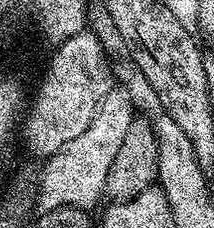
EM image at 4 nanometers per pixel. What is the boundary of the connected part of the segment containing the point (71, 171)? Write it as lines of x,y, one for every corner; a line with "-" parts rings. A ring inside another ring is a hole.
111,89
96,109
88,129
84,129
76,141
68,141
64,149
45,160
46,168
41,168
38,180
37,206
42,211
51,211
57,207
94,209
98,198
103,198
108,169
112,169
112,161
116,161
116,153
124,141
124,132
135,117
136,108
126,90

